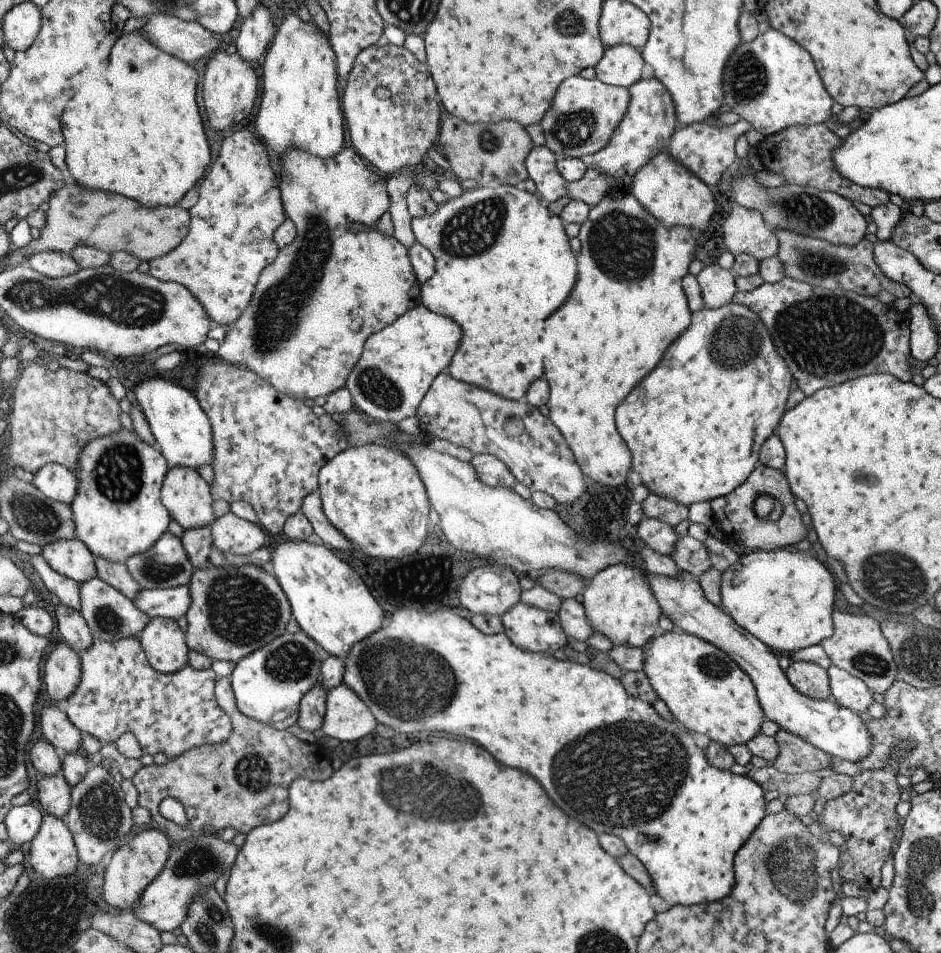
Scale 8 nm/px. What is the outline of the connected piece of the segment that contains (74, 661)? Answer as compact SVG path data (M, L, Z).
M54 643L45 664L45 683L48 694L63 706L80 682L81 660L68 643Z

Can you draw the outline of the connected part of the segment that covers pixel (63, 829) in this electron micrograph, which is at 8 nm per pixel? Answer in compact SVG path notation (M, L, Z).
M47 813L40 832L30 844L30 864L44 878L73 874L79 856L73 833L64 819Z

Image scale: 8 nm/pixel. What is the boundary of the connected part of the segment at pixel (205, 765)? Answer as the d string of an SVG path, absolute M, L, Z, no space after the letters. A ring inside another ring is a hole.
M221 677L216 682L216 700L231 720L232 730L225 744L197 746L180 757L169 758L165 764L142 767L131 778L139 792L139 806L151 812L152 820L166 832L170 842L188 840L204 826L215 831L235 828L247 834L257 826L276 822L288 812L288 792L294 780L310 778L310 772L314 772L314 780L326 780L334 772L332 753L322 744L302 741L288 729L278 730L242 714L230 678ZM169 796L183 804L191 824L188 832L162 817L158 806Z

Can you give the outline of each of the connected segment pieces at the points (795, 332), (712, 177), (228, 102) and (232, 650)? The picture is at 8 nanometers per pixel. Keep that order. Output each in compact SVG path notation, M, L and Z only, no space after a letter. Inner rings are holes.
M784 277L775 283L763 282L757 289L750 292L736 291L736 294L732 297L732 303L738 303L753 310L764 323L764 326L768 329L771 339L773 340L776 350L780 353L780 356L786 361L791 375L796 378L798 388L804 392L805 396L814 394L817 390L824 387L833 387L834 385L854 380L859 376L869 375L872 373L888 373L894 375L898 380L902 382L908 382L911 380L914 372L918 370L918 366L912 359L909 349L909 322L911 318L909 311L900 312L892 304L885 305L877 297L865 297L861 294L847 291L844 289L825 289L820 288L810 283L805 283L799 280L794 280L790 277Z
M746 119L740 120L734 124L725 124L723 126L713 126L706 122L689 124L678 132L673 132L670 137L666 151L671 154L686 169L691 170L699 179L702 179L708 186L719 182L720 177L727 168L733 168L738 158L734 151L736 140L741 134L746 134L752 125Z
M216 50L210 57L204 72L202 100L204 100L210 126L214 130L224 130L224 128L232 128L236 124L240 125L242 120L248 118L250 112L254 110L254 102L258 96L258 78L256 78L252 66L238 53L230 56L230 54Z
M210 564L209 567L194 570L188 588L192 602L185 614L188 626L186 638L189 639L191 650L206 654L212 661L240 661L255 650L262 649L267 642L286 633L286 625L293 618L288 595L282 590L277 578L260 566L215 567Z

